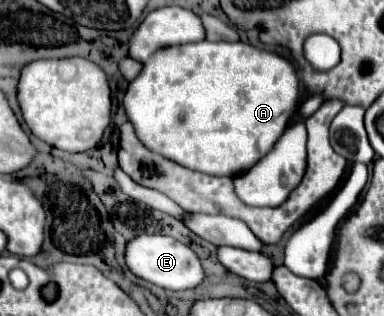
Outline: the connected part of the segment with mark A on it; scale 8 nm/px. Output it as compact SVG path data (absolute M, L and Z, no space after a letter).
M195 42L159 50L151 56L141 74L129 84L125 112L133 122L139 140L153 152L177 164L211 176L237 176L263 158L281 138L283 130L301 106L301 80L291 60L255 48L245 42Z

